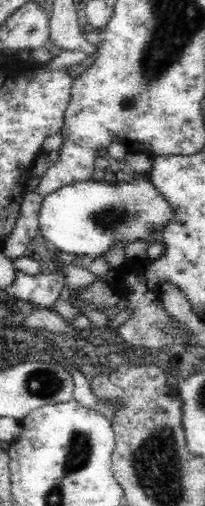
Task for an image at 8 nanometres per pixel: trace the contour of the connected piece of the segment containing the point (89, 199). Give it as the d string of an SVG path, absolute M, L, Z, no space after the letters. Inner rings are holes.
M138 174L131 183L108 184L106 181L95 181L89 179L70 185L65 185L44 197L41 209L38 214L38 223L40 234L47 240L50 248L66 257L72 257L77 254L86 254L95 259L101 257L109 246L115 242L133 242L134 240L148 241L149 234L153 230L161 231L161 228L173 218L172 207L165 201L165 198L157 192L153 183L149 181L147 174Z

